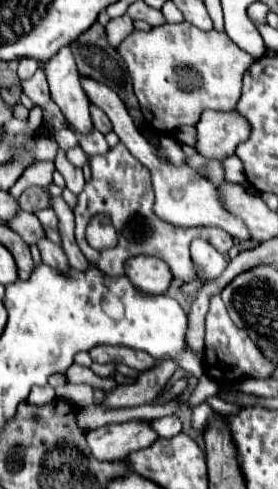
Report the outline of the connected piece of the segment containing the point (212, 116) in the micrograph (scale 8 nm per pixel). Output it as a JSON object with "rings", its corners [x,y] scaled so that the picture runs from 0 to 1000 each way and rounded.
{"rings":[[[734,227],[712,256],[705,305],[770,325],[835,317],[849,297],[885,288],[899,276],[892,247],[849,227]]]}

